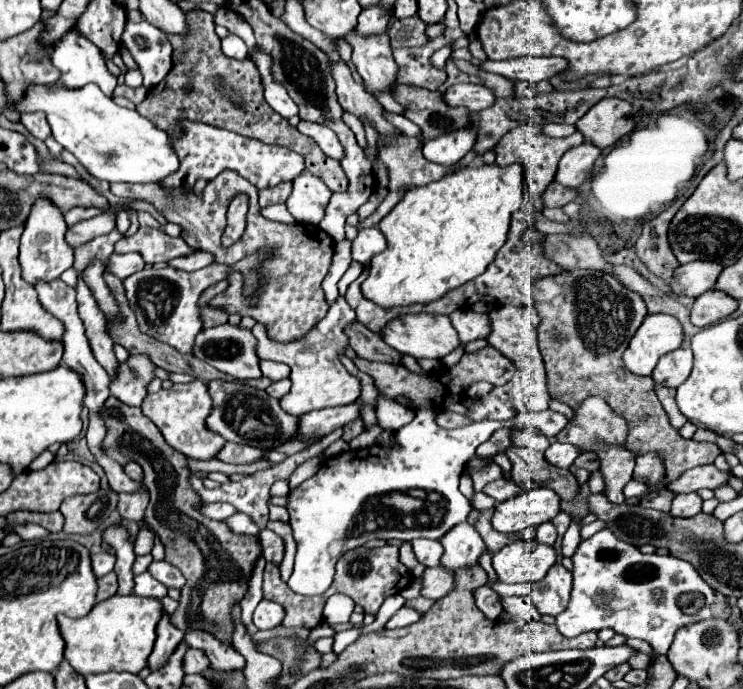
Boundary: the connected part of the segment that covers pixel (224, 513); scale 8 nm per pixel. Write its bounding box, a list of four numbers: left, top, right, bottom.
[196,502,236,520]

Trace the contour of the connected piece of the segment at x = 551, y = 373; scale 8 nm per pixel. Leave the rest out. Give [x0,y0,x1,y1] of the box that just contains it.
[534,270,722,482]

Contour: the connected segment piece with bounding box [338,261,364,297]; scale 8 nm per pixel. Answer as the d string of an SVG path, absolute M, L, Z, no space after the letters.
M352 261L349 268L341 278L340 282L338 283L338 289L341 296L345 297L346 290L348 286L358 278L363 270L363 265L359 262Z

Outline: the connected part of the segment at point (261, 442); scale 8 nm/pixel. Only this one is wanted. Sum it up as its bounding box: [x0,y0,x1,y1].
[206,380,296,448]

